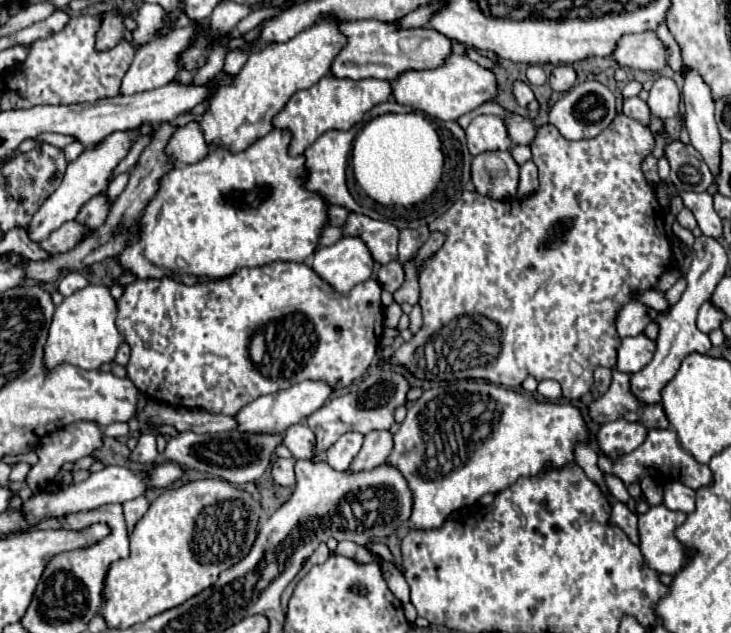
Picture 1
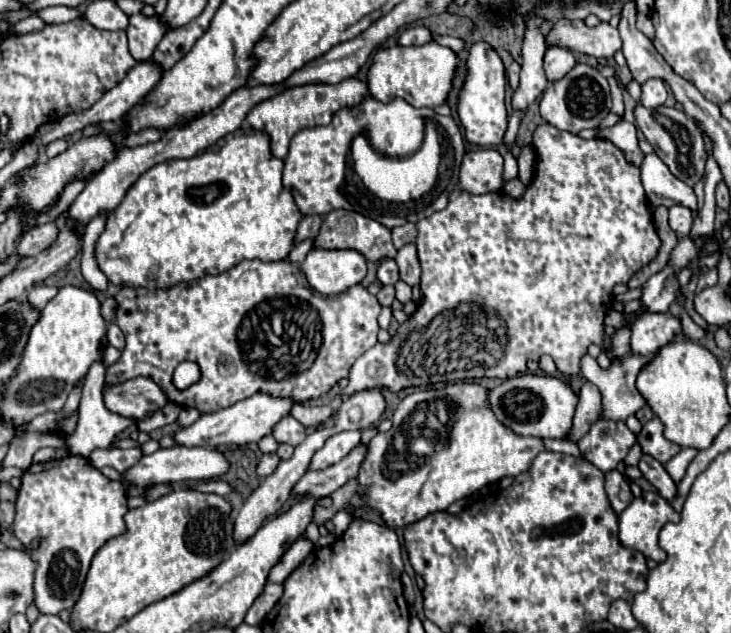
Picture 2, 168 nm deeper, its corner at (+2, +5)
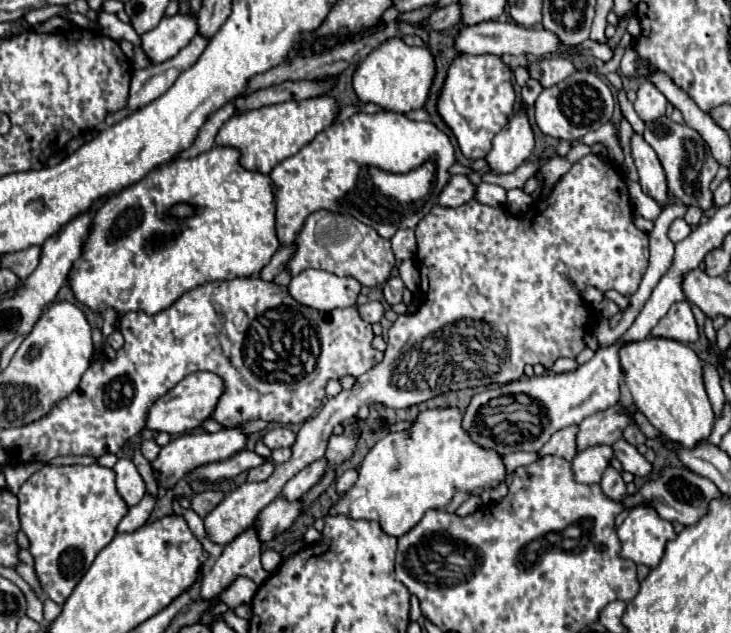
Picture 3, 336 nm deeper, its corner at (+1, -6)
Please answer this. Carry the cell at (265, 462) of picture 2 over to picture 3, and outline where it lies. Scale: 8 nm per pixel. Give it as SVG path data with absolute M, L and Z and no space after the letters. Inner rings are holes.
M266 462L266 464L260 466L260 468L252 468L252 470L248 470L248 482L262 482L262 480L266 480L272 472L274 472L272 462Z

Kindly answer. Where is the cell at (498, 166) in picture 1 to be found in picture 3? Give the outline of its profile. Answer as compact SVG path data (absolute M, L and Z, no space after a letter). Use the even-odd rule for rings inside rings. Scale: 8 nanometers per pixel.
M452 176L444 190L438 194L438 204L446 208L456 208L468 200L474 198L474 184L468 180L468 176Z

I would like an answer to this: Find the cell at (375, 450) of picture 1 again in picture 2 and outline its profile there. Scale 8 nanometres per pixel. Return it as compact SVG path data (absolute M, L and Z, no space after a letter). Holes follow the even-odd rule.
M361 443L357 445L347 457L343 457L339 463L321 469L321 471L307 471L301 481L295 485L293 493L295 495L307 495L307 493L315 493L319 497L325 495L333 495L339 487L343 487L349 479L357 479L359 473L359 465L363 463L365 455L367 455L367 445Z

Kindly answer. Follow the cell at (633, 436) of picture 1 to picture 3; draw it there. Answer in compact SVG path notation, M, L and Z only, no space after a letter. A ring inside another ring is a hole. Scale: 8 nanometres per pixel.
M612 446L586 448L572 460L574 480L582 484L598 484L600 476L604 474L604 468L608 468L612 458L614 458Z

